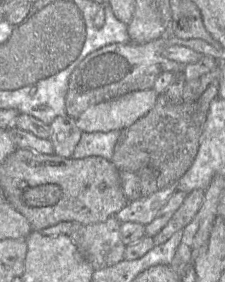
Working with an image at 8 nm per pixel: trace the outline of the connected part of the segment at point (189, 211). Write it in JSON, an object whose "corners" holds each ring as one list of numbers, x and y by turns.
{"corners":[[195,189,186,194,181,206,176,210,167,224,153,236,154,245,166,242,175,232,182,231,200,209,204,199,204,191]]}

